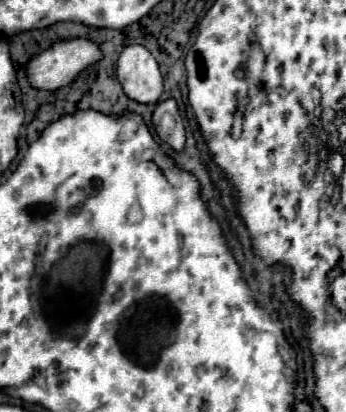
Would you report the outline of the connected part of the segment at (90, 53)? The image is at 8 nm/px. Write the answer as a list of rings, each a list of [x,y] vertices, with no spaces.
[[[63,40],[33,58],[27,66],[27,76],[35,88],[57,90],[71,84],[79,72],[99,58],[101,50],[91,40]]]

